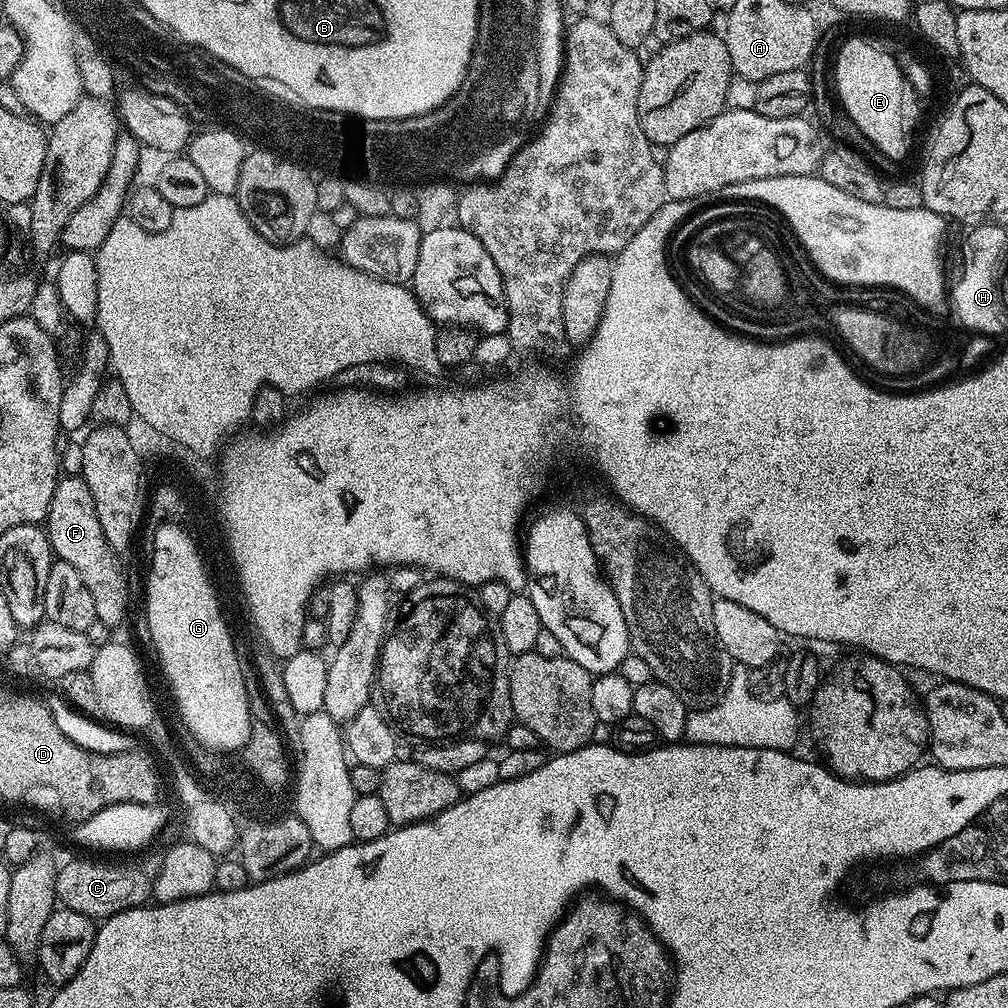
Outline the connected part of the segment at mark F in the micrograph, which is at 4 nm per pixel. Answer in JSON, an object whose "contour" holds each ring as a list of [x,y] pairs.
{"contour":[[[79,474],[61,475],[54,486],[54,498],[50,498],[50,510],[46,521],[48,541],[56,560],[70,562],[82,577],[90,599],[94,601],[94,614],[107,628],[116,630],[128,616],[128,580],[124,577],[121,557],[112,551],[102,534],[102,522],[98,522],[98,510],[86,486],[84,477]]]}

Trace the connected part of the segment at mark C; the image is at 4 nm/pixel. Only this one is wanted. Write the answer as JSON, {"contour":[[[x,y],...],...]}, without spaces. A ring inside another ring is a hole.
{"contour":[[[68,860],[56,870],[56,898],[63,907],[78,910],[86,914],[93,922],[103,922],[109,916],[118,914],[127,908],[138,908],[152,900],[152,880],[140,868],[131,868],[128,864],[99,864],[96,860]]]}

